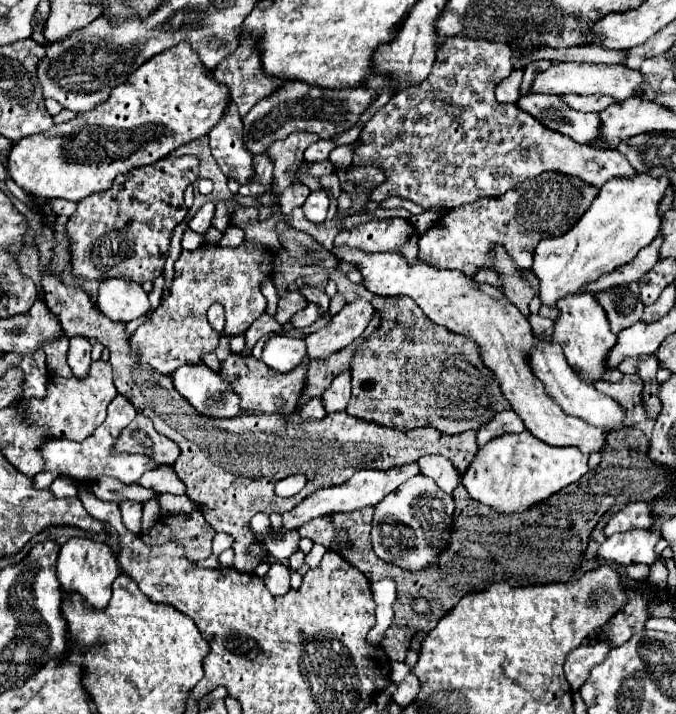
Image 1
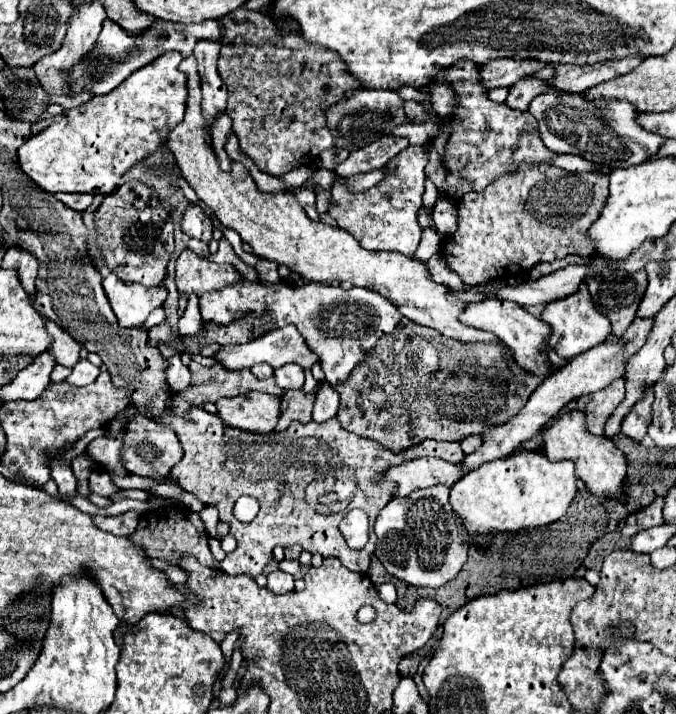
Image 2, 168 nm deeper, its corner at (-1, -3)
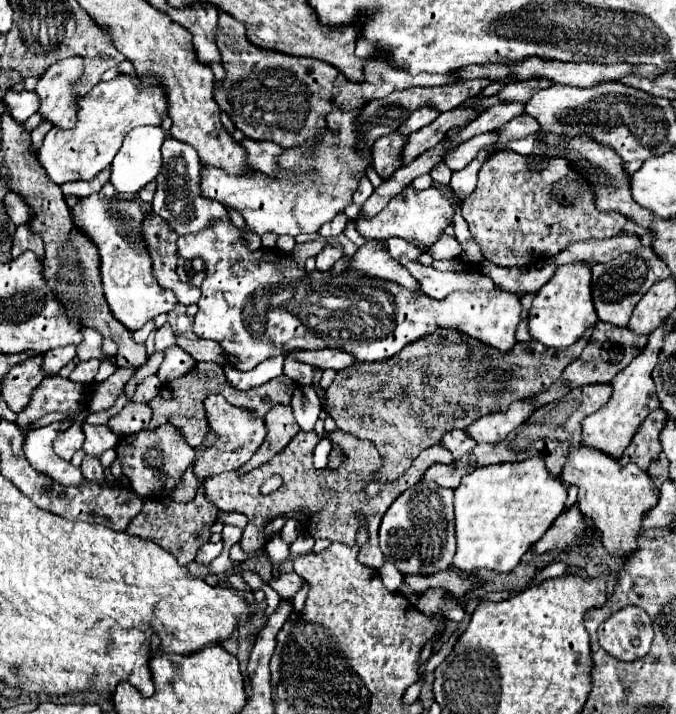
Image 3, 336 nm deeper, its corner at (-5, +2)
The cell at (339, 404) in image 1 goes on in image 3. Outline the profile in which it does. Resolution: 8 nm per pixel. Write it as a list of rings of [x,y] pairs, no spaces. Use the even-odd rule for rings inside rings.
[[[228,215],[214,221],[208,229],[200,233],[190,233],[178,239],[178,253],[184,259],[202,257],[208,269],[206,279],[200,287],[202,297],[198,301],[198,313],[194,317],[192,331],[200,339],[216,339],[222,349],[228,353],[230,361],[240,371],[250,371],[258,363],[270,357],[278,357],[288,353],[288,349],[302,349],[302,335],[336,335],[336,347],[352,353],[354,361],[382,361],[396,355],[406,343],[412,343],[428,333],[434,333],[438,327],[458,329],[482,343],[496,347],[498,351],[508,351],[516,345],[516,327],[522,317],[520,299],[512,293],[470,293],[456,291],[446,299],[436,301],[424,293],[408,291],[396,283],[358,277],[346,279],[344,273],[334,275],[332,271],[312,271],[308,273],[304,267],[292,263],[286,253],[280,249],[258,249],[248,251],[240,241],[240,231],[230,223]]]

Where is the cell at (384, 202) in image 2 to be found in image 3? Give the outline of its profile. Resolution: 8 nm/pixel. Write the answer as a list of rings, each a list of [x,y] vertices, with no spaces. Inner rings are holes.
[[[412,185],[404,187],[402,193],[398,193],[396,197],[392,197],[392,201],[380,211],[380,215],[376,217],[358,217],[356,219],[356,229],[364,239],[390,239],[390,237],[400,237],[406,239],[412,245],[426,245],[430,247],[438,235],[442,233],[442,229],[446,227],[446,223],[452,219],[454,215],[454,207],[452,203],[436,189],[424,189],[424,191],[416,191]]]

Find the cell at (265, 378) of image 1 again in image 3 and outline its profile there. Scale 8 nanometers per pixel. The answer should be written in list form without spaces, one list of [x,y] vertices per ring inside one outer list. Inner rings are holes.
[[[208,395],[204,399],[204,407],[206,407],[208,425],[214,429],[218,443],[212,445],[208,451],[204,451],[202,457],[196,461],[194,473],[198,475],[200,481],[204,481],[206,477],[216,475],[216,473],[240,469],[256,453],[256,449],[260,447],[260,443],[264,441],[266,431],[268,431],[262,417],[252,417],[252,413],[248,413],[246,409],[236,409],[236,405],[230,405],[220,395]]]

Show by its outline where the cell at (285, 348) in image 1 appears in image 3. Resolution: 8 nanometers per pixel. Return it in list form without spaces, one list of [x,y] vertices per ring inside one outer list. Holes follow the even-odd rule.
[[[300,385],[292,395],[292,409],[294,409],[294,417],[296,417],[298,425],[300,425],[300,429],[312,431],[320,411],[322,411],[320,399],[318,399],[314,387]]]

